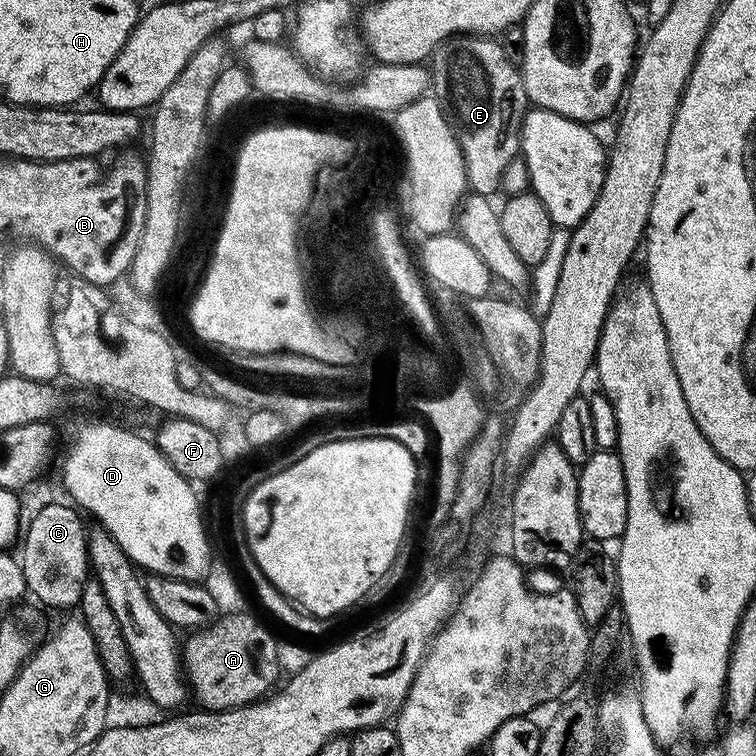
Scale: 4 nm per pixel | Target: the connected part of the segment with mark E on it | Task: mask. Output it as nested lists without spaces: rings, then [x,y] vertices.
[[[467,34],[449,36],[431,54],[430,88],[440,101],[440,109],[444,111],[462,150],[469,189],[478,196],[495,197],[500,192],[506,166],[520,152],[520,124],[524,121],[526,105],[529,103],[521,69],[506,56],[499,39]]]

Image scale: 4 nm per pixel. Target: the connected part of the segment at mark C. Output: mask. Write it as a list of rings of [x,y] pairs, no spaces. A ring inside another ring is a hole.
[[[71,503],[48,504],[38,509],[23,529],[24,553],[19,553],[18,559],[24,572],[24,586],[41,600],[39,603],[45,609],[75,609],[80,603],[83,587],[90,579],[88,532],[83,519],[85,517]]]

